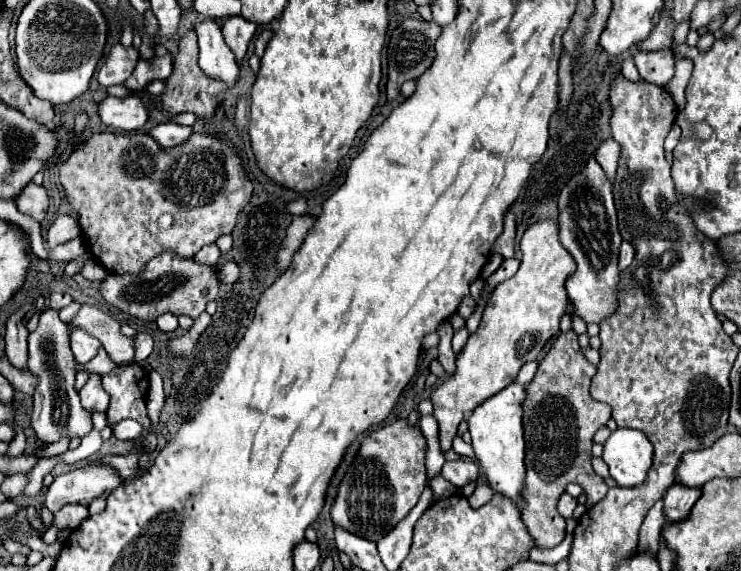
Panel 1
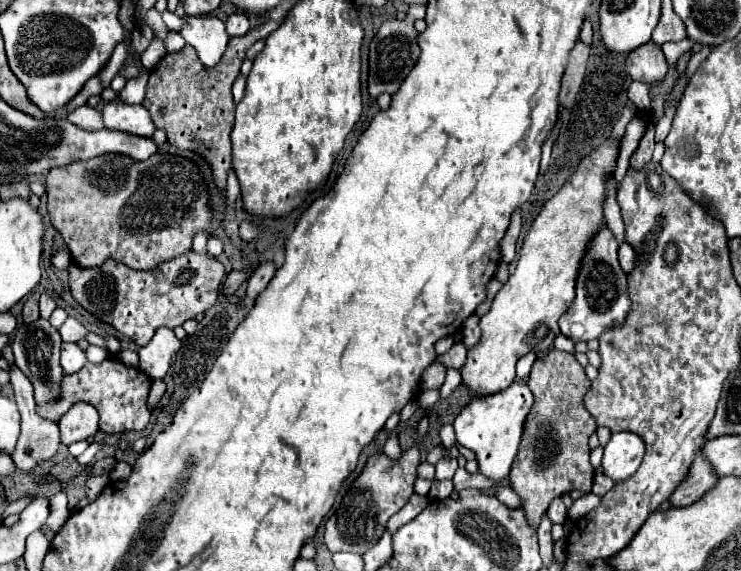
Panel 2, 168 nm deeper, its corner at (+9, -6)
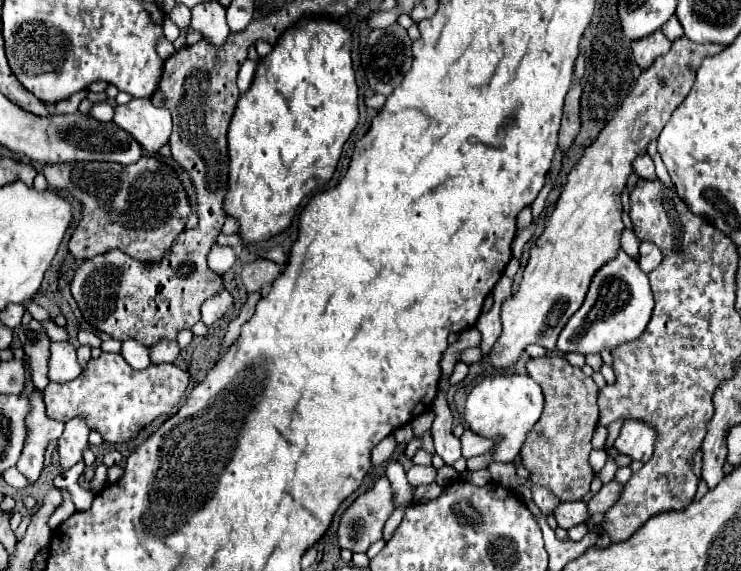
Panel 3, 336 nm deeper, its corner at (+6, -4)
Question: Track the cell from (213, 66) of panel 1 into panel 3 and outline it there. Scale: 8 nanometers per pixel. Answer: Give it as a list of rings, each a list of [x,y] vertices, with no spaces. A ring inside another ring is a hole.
[[[218,1],[196,5],[192,9],[190,29],[200,31],[204,35],[204,39],[208,39],[216,47],[224,45],[224,41],[230,33],[228,23],[226,23],[226,9]]]

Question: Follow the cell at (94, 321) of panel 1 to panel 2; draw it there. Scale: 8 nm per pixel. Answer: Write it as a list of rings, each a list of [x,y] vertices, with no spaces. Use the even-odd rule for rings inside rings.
[[[67,319],[59,327],[59,331],[61,331],[61,339],[63,341],[73,341],[73,343],[77,343],[81,339],[87,339],[87,335],[89,335],[89,329],[81,321],[77,321],[77,319]]]

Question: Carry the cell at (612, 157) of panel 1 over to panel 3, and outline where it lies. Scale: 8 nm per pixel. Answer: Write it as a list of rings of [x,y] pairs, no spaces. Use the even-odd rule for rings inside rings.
[[[626,229],[624,235],[622,235],[622,249],[624,249],[624,253],[626,253],[628,257],[632,257],[632,259],[636,259],[636,261],[638,261],[638,245],[640,245],[640,241],[636,239],[636,235]]]

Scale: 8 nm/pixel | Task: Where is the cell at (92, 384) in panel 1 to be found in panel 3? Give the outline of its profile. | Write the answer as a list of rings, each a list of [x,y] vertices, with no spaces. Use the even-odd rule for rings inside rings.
[[[72,419],[66,423],[64,435],[60,437],[60,467],[64,471],[68,471],[70,467],[74,467],[80,459],[84,449],[88,449],[88,429],[84,425],[84,421],[80,419]]]

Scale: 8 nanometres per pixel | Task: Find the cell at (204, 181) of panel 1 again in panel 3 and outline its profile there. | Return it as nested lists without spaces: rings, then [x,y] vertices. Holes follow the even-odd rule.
[[[142,157],[132,165],[118,165],[118,163],[46,163],[44,175],[48,179],[50,189],[56,191],[70,191],[82,203],[82,221],[74,229],[70,239],[70,253],[76,259],[92,259],[112,249],[120,249],[130,257],[156,263],[164,257],[170,249],[172,241],[182,233],[186,217],[190,215],[190,205],[180,185],[176,173],[166,167],[162,161],[154,157]]]

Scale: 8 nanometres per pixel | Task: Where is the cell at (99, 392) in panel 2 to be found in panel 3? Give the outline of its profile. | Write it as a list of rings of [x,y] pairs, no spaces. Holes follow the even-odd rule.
[[[102,353],[98,359],[90,359],[88,369],[72,383],[50,383],[44,389],[44,403],[50,419],[66,423],[72,417],[78,417],[86,421],[88,429],[98,431],[104,441],[126,443],[156,417],[170,413],[182,399],[188,381],[190,375],[174,363],[150,365],[144,371],[136,371],[124,361],[122,355]]]

